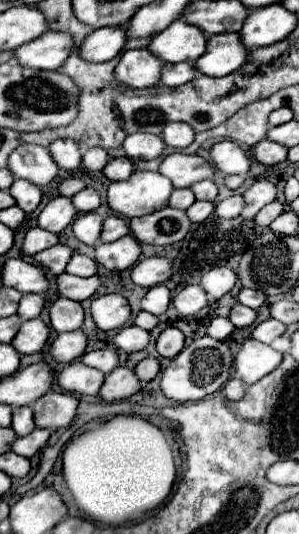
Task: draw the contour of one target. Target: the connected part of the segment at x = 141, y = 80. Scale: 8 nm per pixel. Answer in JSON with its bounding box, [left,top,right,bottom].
[115,50,163,88]

